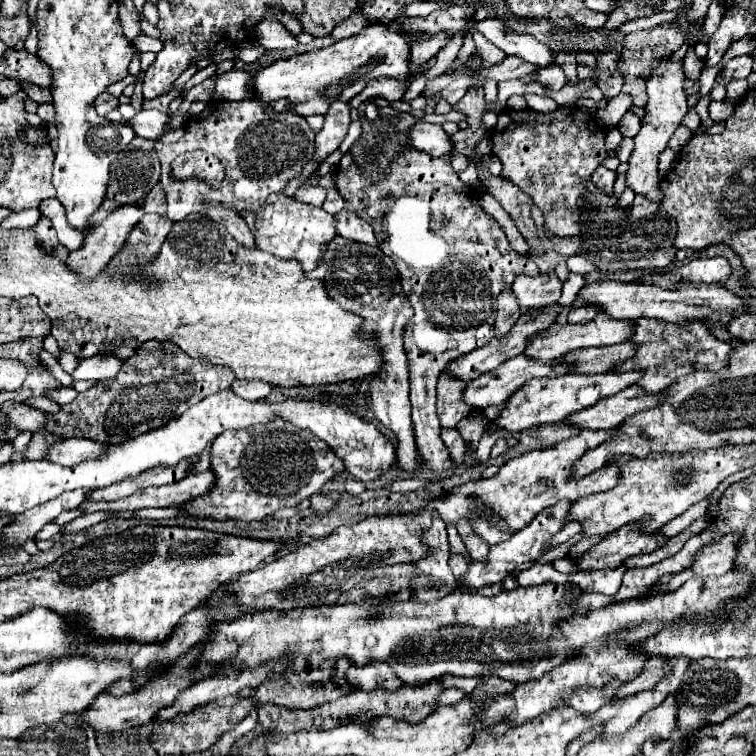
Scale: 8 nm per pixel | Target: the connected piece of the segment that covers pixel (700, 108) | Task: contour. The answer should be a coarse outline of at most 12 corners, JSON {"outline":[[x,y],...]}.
{"outline":[[706,95],[698,102],[695,111],[702,124],[710,128],[714,122],[710,119],[708,107],[710,96]]}

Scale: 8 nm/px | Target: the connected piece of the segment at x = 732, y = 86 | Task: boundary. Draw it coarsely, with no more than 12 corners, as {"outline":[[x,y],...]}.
{"outline":[[747,80],[727,82],[727,100],[737,100],[747,92]]}

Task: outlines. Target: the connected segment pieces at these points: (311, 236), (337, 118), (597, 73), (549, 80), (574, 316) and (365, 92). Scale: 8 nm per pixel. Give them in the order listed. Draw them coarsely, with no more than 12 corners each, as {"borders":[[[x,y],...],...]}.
{"borders":[[[269,196],[245,212],[259,250],[321,264],[337,236],[323,208]],[[335,100],[317,134],[313,160],[321,164],[343,142],[349,104]],[[577,64],[581,80],[593,80],[605,98],[617,96],[621,72]],[[559,64],[541,68],[537,82],[561,90],[569,82]],[[575,308],[569,322],[585,324],[597,316],[595,308]],[[369,80],[349,104],[357,108],[369,98],[401,100],[407,88],[401,80]]]}

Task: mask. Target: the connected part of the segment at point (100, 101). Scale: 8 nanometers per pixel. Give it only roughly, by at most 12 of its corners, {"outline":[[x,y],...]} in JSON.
{"outline":[[101,94],[95,100],[99,116],[109,114],[119,106],[119,98]]}

